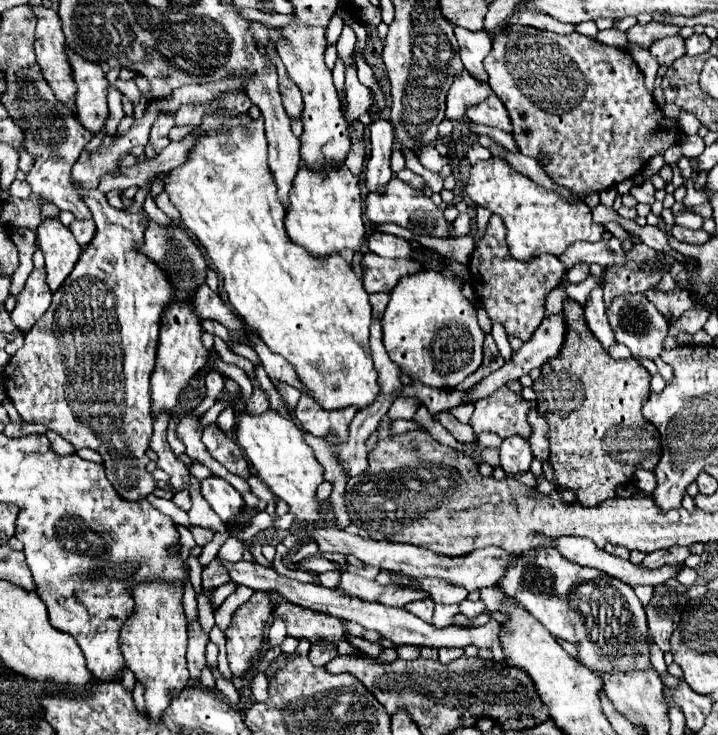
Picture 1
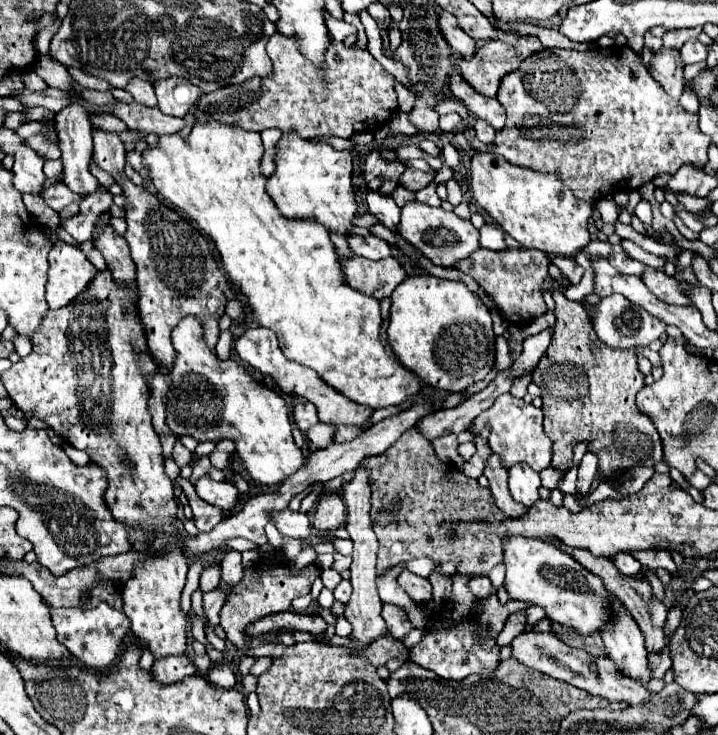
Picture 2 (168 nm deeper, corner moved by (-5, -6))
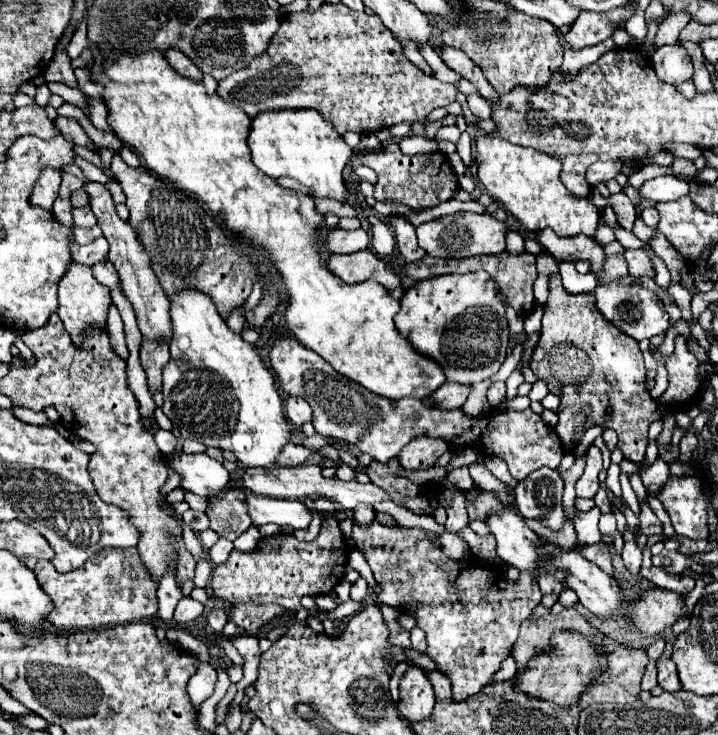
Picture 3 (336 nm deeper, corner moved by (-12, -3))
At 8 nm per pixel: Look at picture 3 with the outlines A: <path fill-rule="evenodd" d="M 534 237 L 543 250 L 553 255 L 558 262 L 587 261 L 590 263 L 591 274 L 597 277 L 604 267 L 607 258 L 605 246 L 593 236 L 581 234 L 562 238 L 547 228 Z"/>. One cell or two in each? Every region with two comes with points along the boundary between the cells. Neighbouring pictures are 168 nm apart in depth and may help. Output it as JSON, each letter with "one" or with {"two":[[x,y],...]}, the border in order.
{"A":"one"}

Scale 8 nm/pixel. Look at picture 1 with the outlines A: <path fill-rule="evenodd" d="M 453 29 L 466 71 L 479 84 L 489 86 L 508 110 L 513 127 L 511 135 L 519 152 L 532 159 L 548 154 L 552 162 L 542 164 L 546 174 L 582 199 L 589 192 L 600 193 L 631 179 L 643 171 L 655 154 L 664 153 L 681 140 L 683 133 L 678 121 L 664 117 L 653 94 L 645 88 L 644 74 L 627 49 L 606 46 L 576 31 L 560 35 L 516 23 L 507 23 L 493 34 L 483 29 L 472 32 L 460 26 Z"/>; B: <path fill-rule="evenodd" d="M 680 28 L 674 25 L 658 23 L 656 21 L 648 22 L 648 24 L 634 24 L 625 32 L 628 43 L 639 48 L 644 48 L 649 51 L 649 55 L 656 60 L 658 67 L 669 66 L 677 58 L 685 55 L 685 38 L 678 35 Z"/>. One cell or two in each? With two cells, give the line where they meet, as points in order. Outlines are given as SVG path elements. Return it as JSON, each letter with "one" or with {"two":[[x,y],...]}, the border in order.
{"A":{"two":[[490,34],[490,47],[482,60],[489,85]]},"B":{"two":[[677,35],[674,34],[660,38],[647,49]]}}

